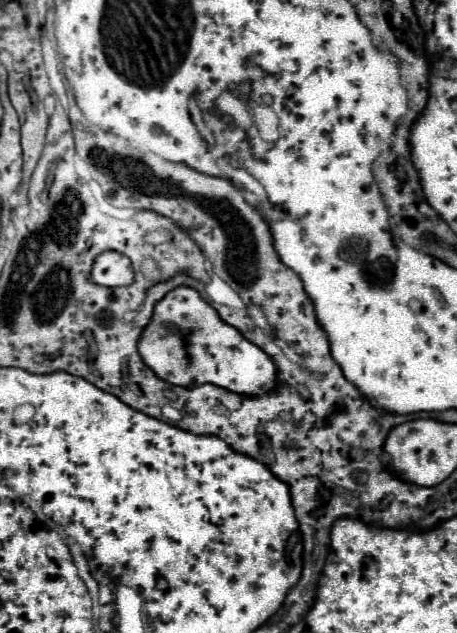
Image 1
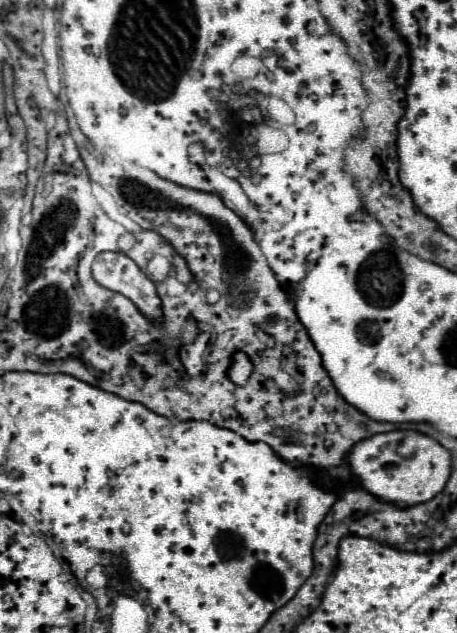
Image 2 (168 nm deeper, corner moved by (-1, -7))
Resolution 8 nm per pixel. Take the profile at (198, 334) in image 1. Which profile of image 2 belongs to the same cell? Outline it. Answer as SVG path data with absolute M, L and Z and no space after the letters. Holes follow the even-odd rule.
M237 353L237 361L233 361L233 369L229 369L229 377L241 385L241 381L245 381L251 371L253 365L249 365L249 357L245 357L245 353Z

